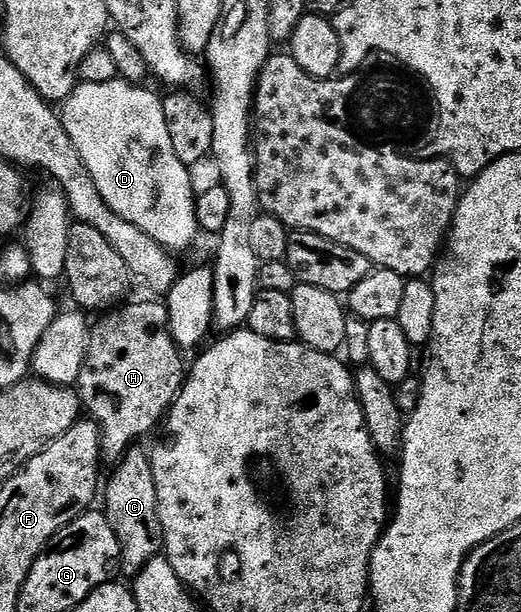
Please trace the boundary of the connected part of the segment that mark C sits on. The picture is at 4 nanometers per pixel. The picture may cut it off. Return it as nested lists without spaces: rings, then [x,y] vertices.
[[[129,453],[115,464],[116,472],[107,476],[102,491],[102,510],[118,537],[123,570],[138,573],[164,549],[164,530],[158,513],[158,493],[154,483],[152,460],[147,454]]]

